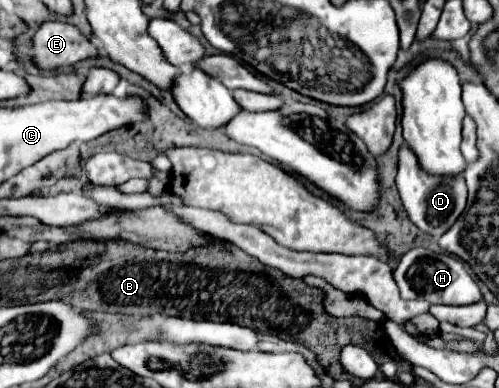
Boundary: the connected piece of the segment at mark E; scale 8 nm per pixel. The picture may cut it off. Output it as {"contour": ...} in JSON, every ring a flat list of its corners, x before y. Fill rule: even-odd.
{"contour":[[46,22,36,32,30,54,40,68,54,70,94,58,100,52,78,28,64,22]]}

